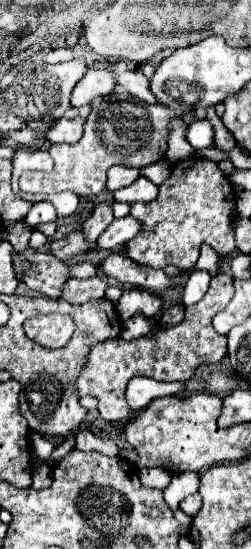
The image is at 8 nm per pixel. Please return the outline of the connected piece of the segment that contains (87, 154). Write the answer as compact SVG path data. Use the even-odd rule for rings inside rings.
M102 98L86 118L84 136L76 144L52 144L52 172L27 171L20 177L20 189L26 193L54 194L72 191L78 196L94 196L106 189L106 172L114 164L148 166L164 158L168 140L168 118L174 112L168 106L146 104L136 98Z

